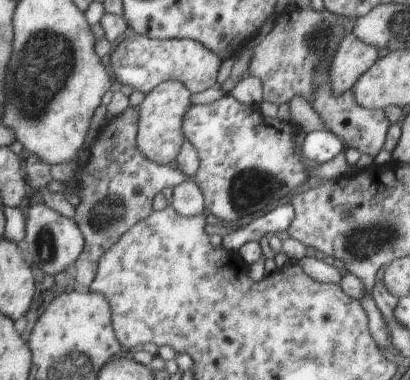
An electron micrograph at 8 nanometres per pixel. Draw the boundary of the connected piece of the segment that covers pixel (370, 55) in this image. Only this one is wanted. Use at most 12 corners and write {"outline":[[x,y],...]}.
{"outline":[[353,33],[333,57],[333,95],[351,90],[380,61]]}

